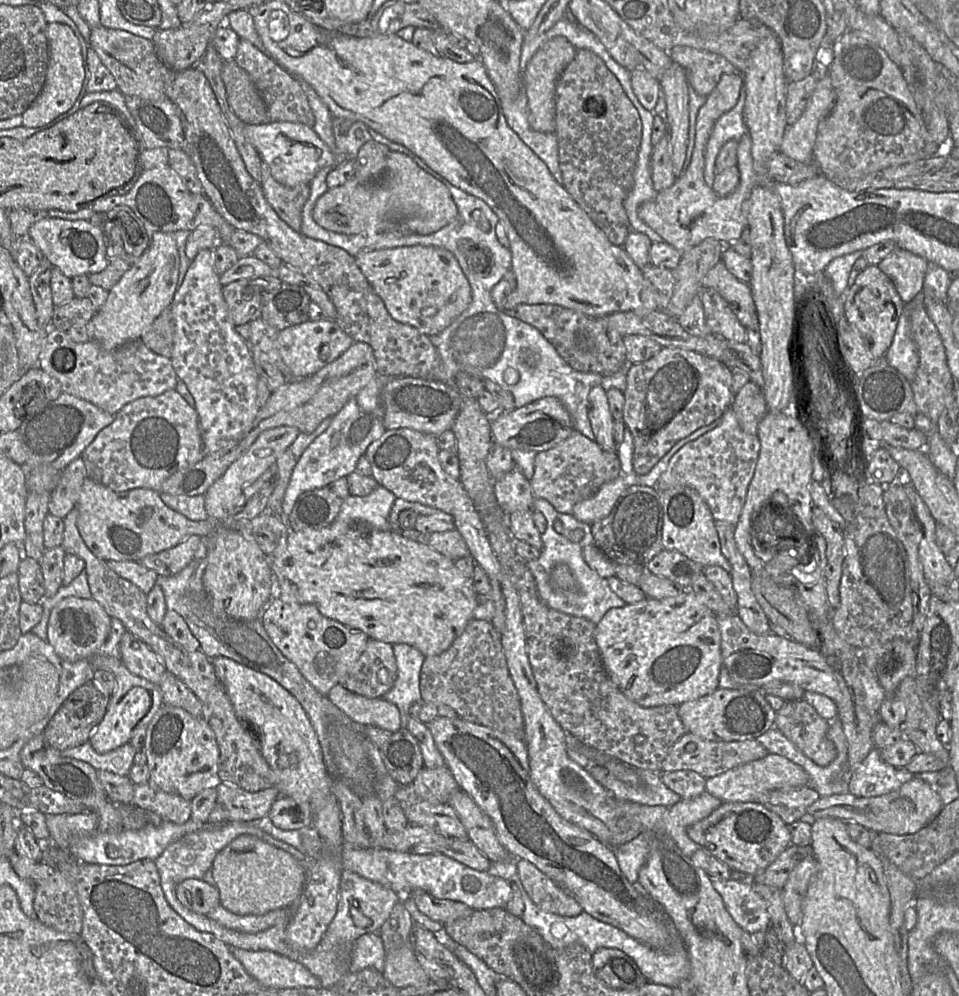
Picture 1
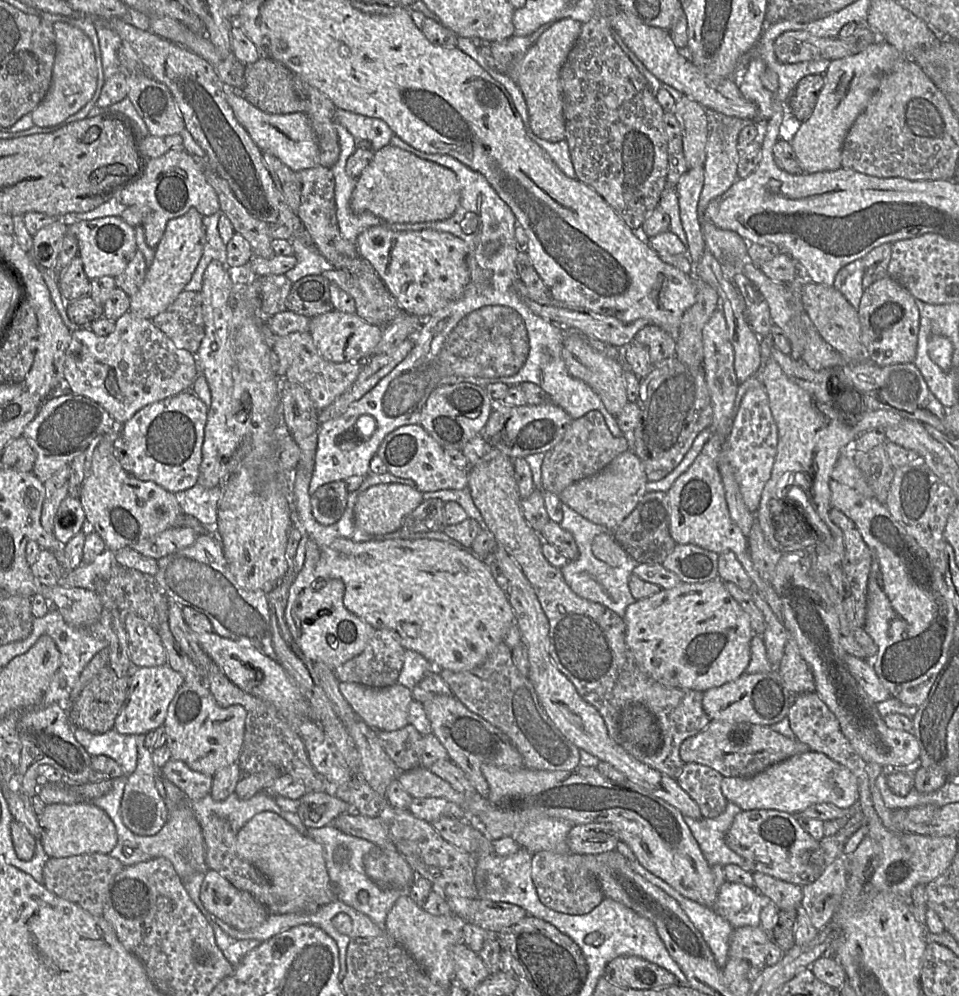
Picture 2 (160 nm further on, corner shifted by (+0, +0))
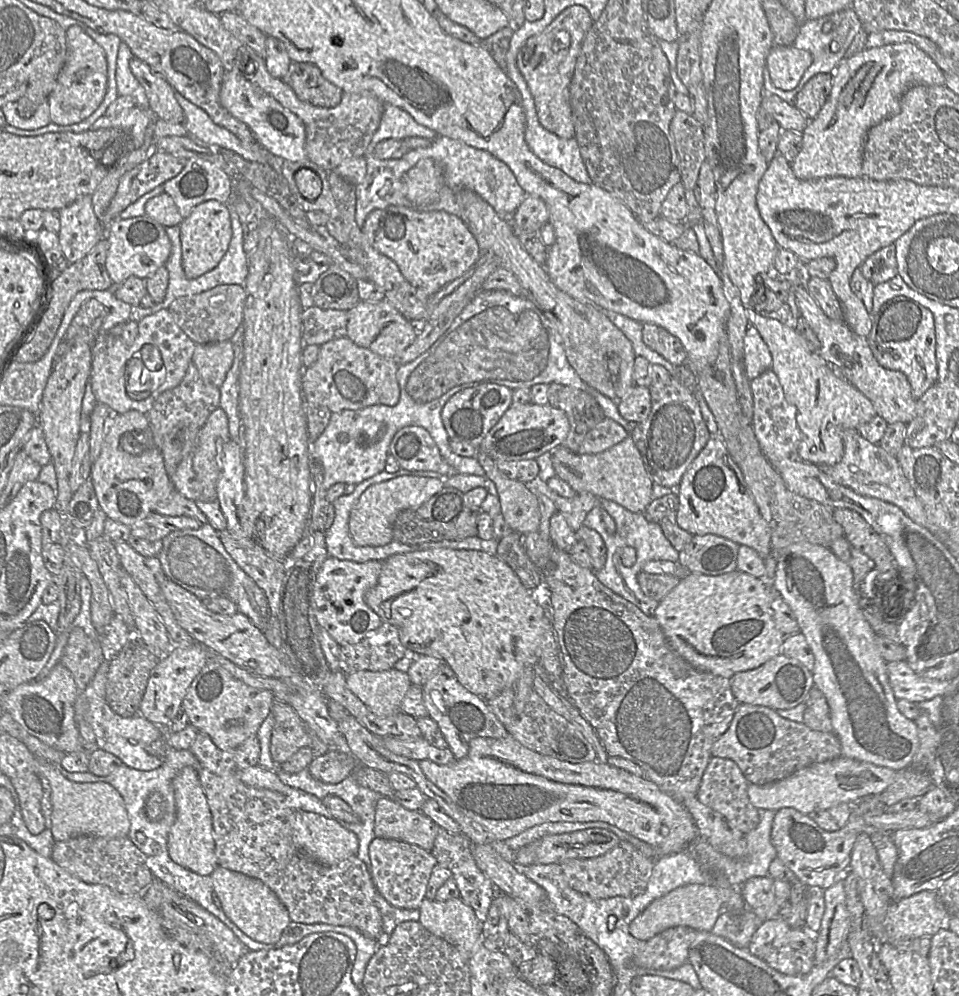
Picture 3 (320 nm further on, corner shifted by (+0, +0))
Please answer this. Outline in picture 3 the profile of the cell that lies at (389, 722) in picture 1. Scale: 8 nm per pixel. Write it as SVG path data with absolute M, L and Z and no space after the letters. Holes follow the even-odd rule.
M391 668L349 673L346 685L375 715L388 717L401 709L411 682L405 672Z

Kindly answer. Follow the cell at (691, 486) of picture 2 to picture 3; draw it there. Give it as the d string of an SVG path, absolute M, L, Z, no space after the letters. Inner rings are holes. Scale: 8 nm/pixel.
M721 436L711 437L684 473L676 489L679 498L677 524L693 536L714 534L756 550L766 559L771 547L771 529L743 483L741 469L729 457Z

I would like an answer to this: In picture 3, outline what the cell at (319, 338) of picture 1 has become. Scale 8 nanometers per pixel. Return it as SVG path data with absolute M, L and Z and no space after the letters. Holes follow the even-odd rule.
M385 299L378 302L360 301L348 310L345 335L358 346L382 357L396 358L415 341L418 332L419 325L405 318Z

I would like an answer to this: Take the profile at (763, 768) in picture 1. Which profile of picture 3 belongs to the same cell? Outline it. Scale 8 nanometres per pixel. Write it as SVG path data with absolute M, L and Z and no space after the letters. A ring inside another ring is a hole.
M840 756L839 758L810 765L791 776L768 784L751 784L748 797L759 810L794 808L810 814L814 810L830 810L840 804L854 804L872 795L879 794L894 781L896 771L870 763Z

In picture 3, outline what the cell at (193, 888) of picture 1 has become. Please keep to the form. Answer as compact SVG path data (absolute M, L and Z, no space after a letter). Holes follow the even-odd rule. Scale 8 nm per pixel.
M218 865L210 875L213 890L226 916L248 937L266 944L276 944L291 923L286 907L261 880Z

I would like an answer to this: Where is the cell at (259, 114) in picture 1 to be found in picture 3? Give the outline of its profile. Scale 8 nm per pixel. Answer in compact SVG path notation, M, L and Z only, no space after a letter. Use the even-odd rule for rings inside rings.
M292 62L283 80L300 100L319 107L337 106L344 94L342 89L323 77L316 65L308 62Z

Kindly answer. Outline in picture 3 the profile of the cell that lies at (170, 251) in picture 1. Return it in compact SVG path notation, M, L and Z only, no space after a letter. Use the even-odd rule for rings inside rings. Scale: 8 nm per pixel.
M217 200L197 205L180 226L182 266L188 279L195 279L214 269L226 254L232 237L228 205Z

